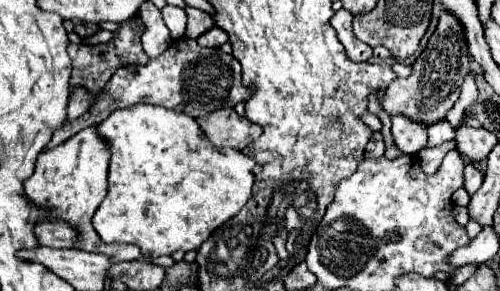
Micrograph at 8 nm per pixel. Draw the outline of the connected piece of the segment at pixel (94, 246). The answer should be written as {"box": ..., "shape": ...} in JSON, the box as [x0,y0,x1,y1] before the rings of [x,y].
{"box":[23,127,175,269],"shape":[[[89,127],[89,129],[73,135],[65,143],[43,151],[37,157],[33,175],[23,183],[23,189],[25,189],[25,195],[31,203],[35,203],[39,209],[45,209],[47,217],[57,217],[57,219],[67,221],[71,227],[77,229],[79,237],[73,245],[75,249],[83,249],[89,253],[103,253],[113,263],[139,259],[139,261],[147,261],[153,265],[161,265],[165,269],[171,267],[175,261],[169,255],[157,257],[157,259],[147,259],[141,255],[137,245],[103,243],[101,237],[97,235],[97,231],[93,229],[91,217],[97,211],[99,203],[103,201],[105,189],[107,189],[107,165],[109,165],[109,145],[105,145],[105,141],[101,137],[97,137],[95,127]]]}

